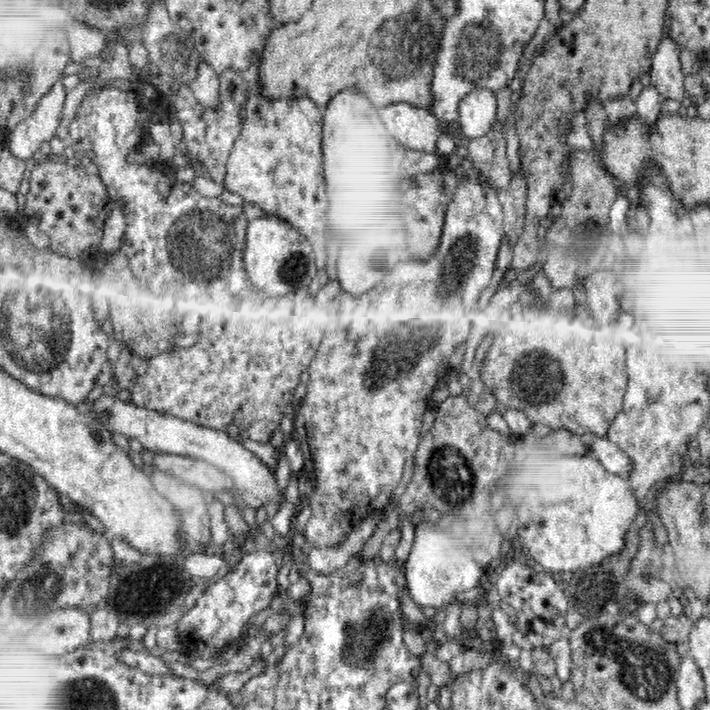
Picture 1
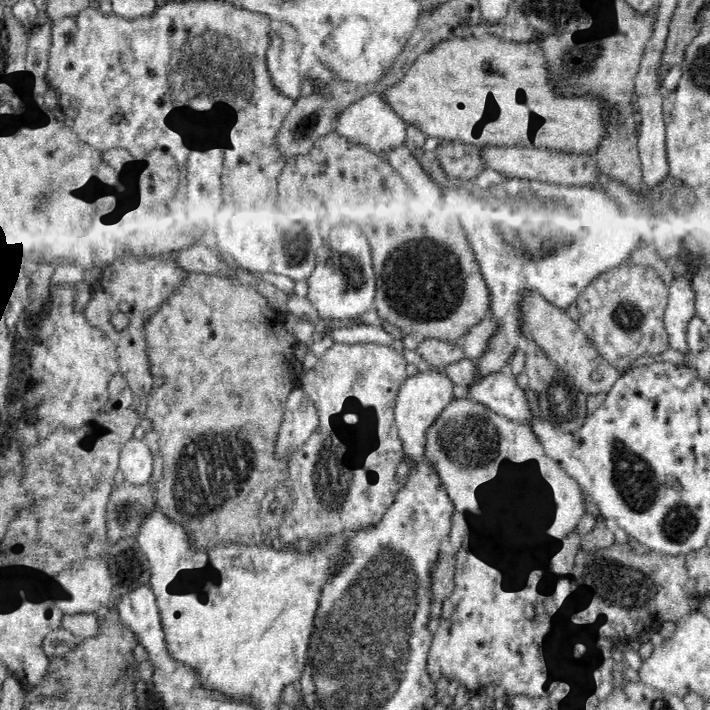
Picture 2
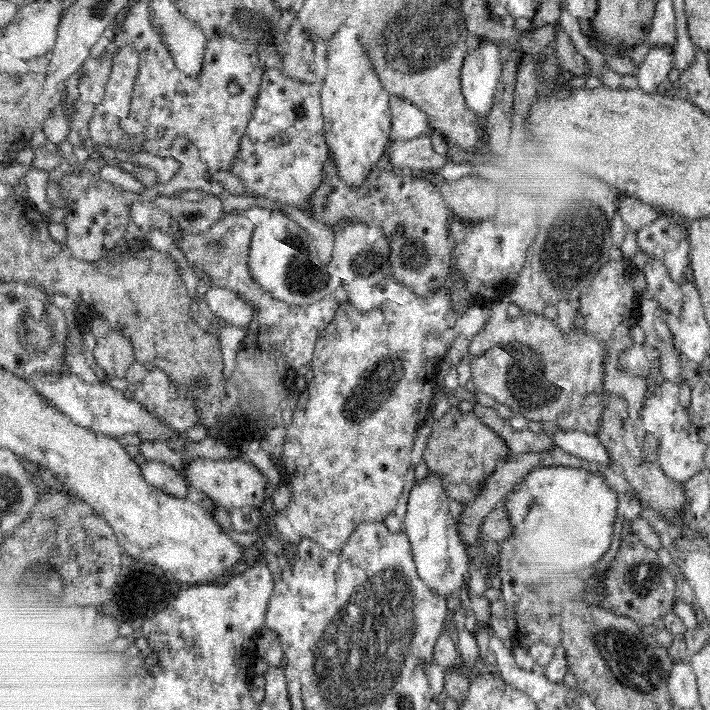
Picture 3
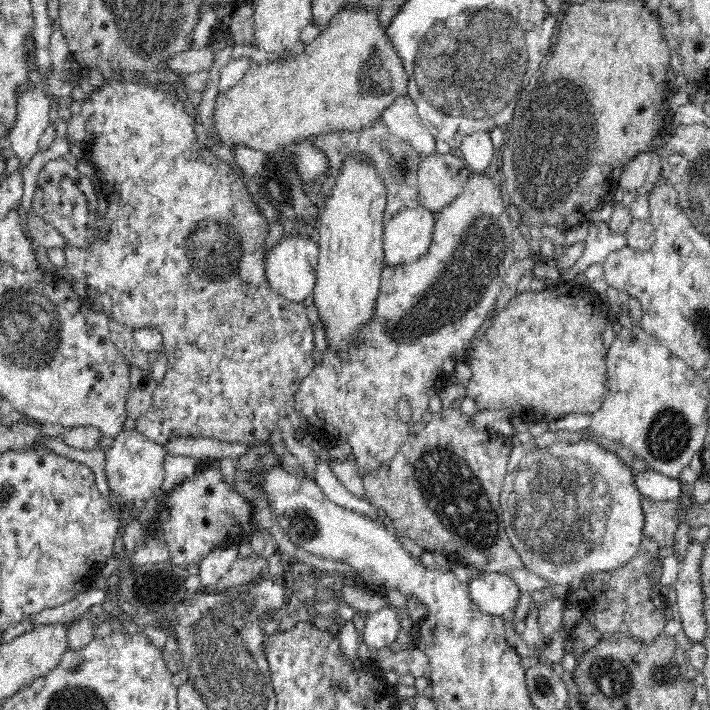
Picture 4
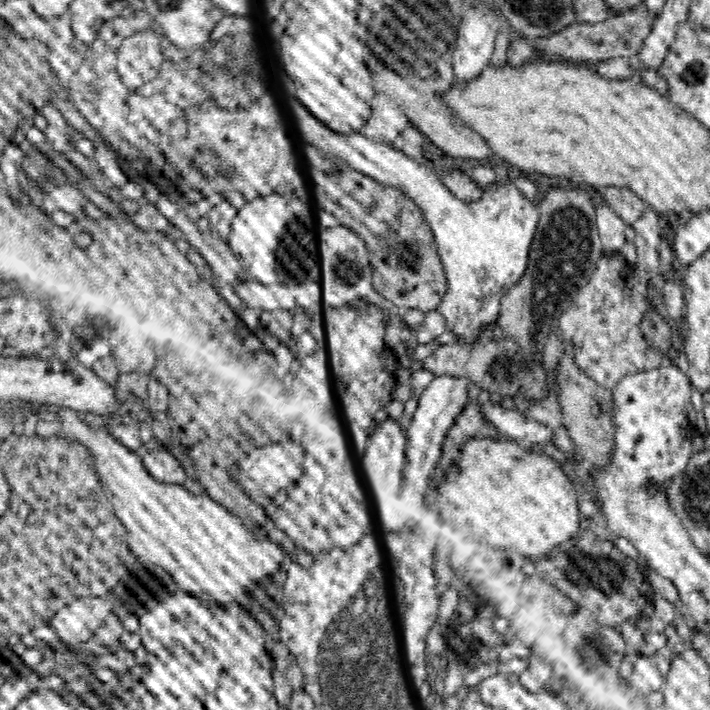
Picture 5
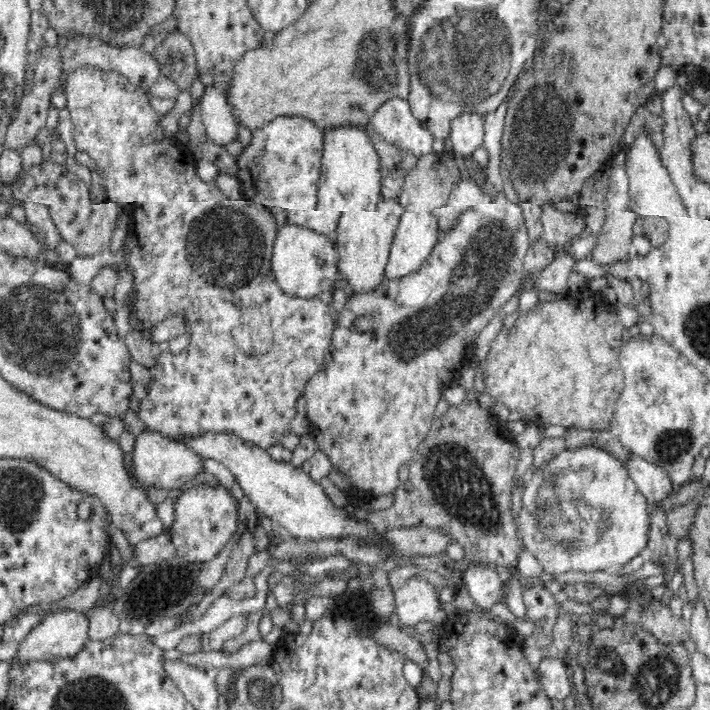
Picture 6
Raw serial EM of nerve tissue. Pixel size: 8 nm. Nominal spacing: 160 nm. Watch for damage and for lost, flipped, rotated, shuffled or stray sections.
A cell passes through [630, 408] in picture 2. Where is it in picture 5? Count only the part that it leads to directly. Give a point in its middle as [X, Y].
[654, 422]

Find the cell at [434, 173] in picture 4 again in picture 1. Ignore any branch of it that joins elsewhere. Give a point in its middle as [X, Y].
[423, 207]

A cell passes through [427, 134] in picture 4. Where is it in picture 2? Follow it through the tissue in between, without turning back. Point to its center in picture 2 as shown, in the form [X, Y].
[370, 122]

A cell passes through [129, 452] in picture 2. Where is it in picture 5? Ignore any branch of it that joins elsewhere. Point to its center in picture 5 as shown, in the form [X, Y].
[162, 465]

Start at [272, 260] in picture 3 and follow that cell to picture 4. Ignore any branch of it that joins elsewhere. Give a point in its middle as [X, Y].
[292, 267]

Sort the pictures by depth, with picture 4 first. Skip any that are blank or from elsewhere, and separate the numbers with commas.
4, 6, 1, 3, 5, 2

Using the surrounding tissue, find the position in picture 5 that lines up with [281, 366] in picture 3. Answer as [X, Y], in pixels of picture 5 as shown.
[274, 353]

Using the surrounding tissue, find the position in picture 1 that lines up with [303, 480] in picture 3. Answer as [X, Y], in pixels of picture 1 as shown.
[302, 477]

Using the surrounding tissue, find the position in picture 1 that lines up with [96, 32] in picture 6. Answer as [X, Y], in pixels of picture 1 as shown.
[100, 31]

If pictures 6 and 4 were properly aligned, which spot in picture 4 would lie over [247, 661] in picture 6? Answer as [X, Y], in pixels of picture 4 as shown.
[234, 660]

